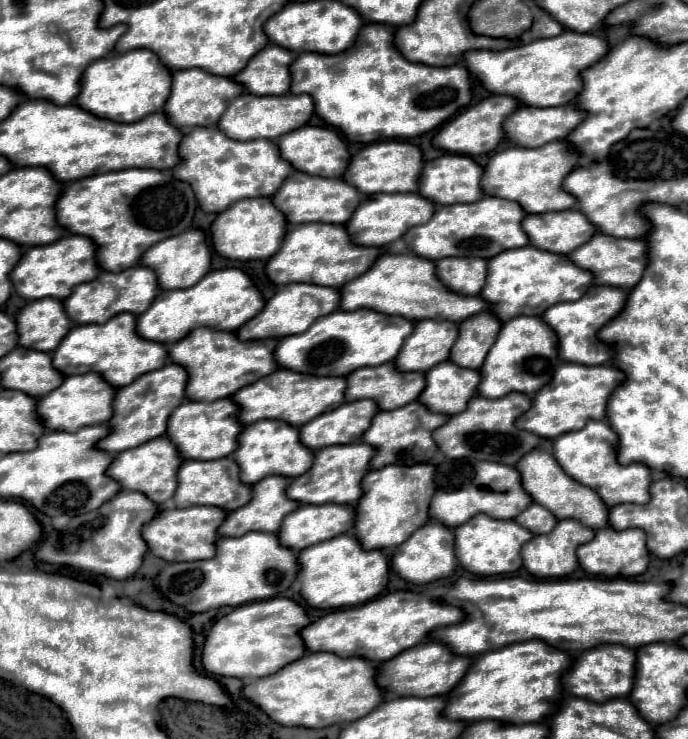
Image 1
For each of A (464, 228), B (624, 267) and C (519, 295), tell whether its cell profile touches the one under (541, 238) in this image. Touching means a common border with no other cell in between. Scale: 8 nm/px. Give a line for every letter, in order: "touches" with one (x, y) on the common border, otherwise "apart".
A: touches (523, 230)
B: touches (583, 243)
C: touches (547, 250)

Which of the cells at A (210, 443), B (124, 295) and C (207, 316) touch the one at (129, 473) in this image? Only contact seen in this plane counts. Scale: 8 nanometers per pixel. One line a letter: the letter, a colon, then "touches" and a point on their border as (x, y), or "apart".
A: touches (175, 445)
B: apart
C: apart

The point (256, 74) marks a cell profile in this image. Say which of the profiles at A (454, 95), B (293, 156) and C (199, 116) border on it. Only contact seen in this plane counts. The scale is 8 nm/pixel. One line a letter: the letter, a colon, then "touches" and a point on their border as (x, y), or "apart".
A: touches (290, 73)
B: apart
C: touches (241, 83)

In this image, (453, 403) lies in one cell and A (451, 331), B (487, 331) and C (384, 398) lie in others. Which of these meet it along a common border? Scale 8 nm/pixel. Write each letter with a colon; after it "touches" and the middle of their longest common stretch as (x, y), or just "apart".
A: touches (437, 365)
B: touches (462, 366)
C: touches (424, 386)

